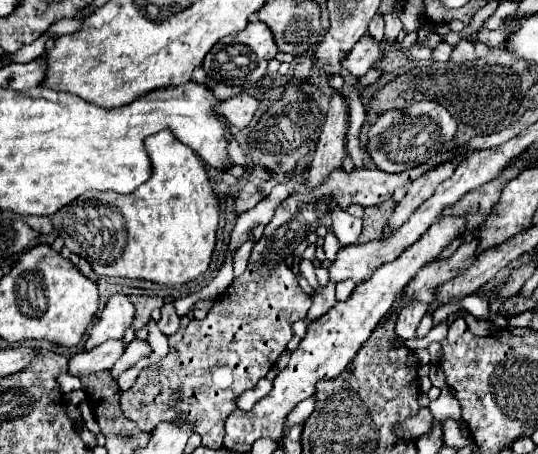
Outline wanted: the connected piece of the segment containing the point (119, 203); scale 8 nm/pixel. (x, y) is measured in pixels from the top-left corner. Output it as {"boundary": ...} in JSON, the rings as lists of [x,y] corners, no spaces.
{"boundary":[[[170,130],[148,136],[146,150],[152,158],[154,172],[150,180],[146,180],[140,188],[136,188],[132,194],[86,192],[72,204],[58,210],[52,216],[52,224],[56,234],[64,240],[66,248],[86,258],[98,276],[138,278],[156,284],[182,286],[204,274],[210,266],[210,258],[216,246],[220,202],[210,188],[210,180],[202,160],[186,144],[172,138]]]}

